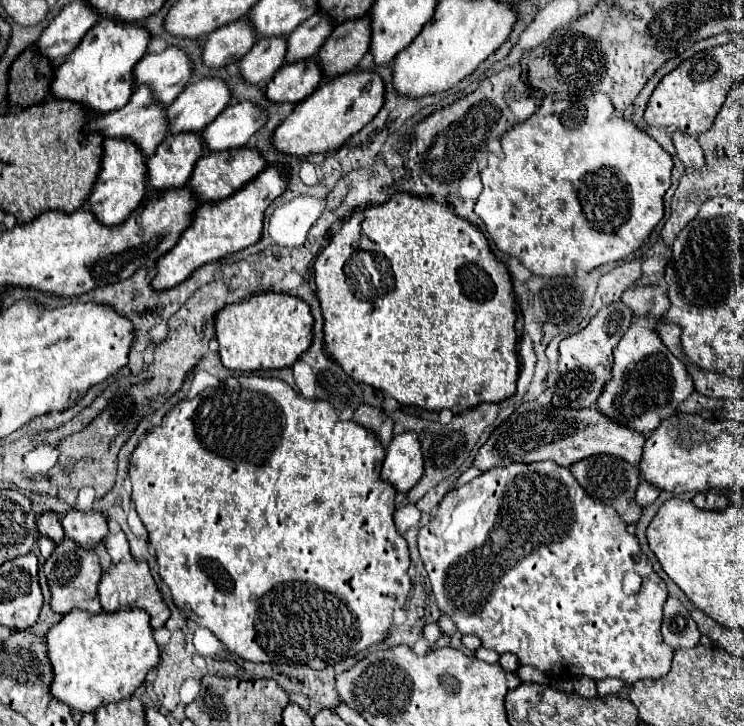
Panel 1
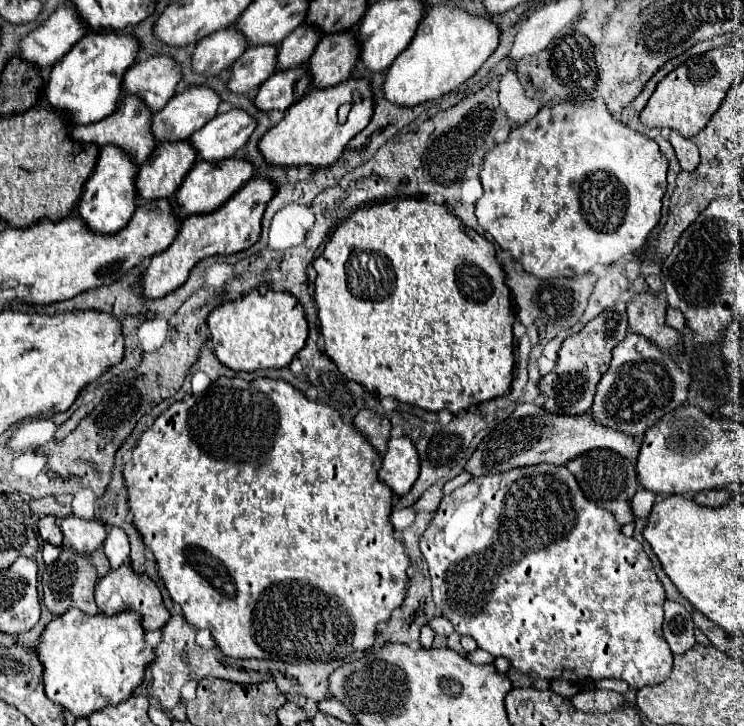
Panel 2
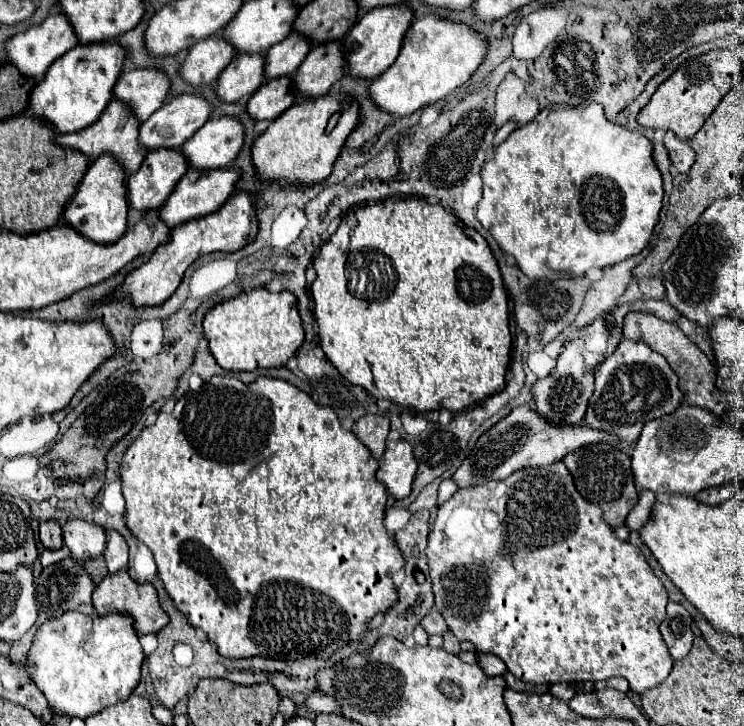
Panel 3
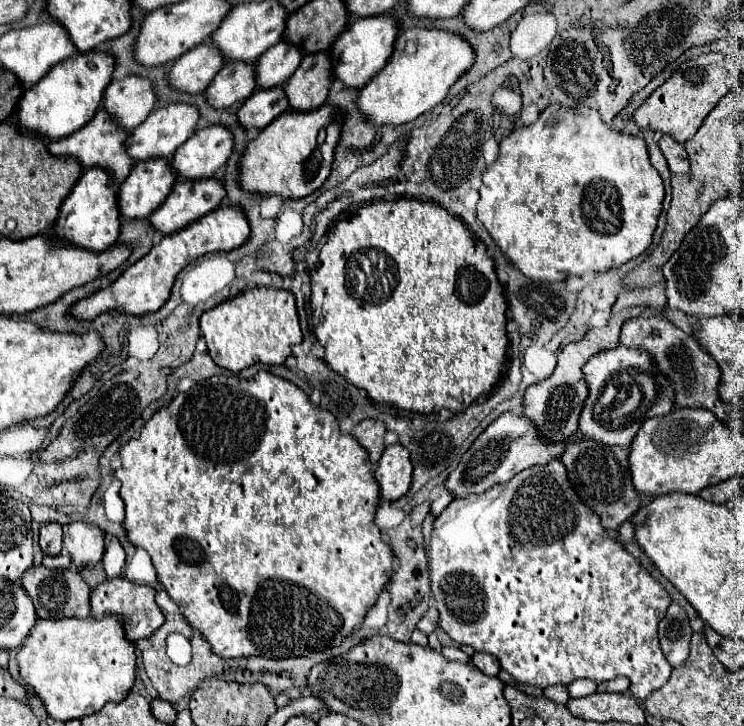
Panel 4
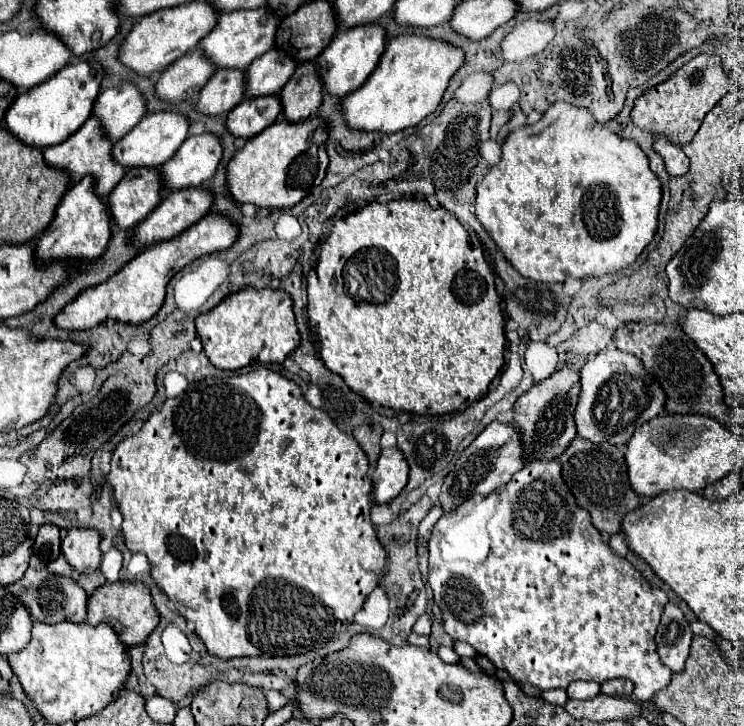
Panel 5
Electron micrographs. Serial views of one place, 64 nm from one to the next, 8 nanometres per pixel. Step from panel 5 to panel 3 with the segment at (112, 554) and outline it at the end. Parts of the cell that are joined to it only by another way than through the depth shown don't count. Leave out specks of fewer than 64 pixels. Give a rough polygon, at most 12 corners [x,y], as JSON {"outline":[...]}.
{"outline":[[114,530],[104,558],[110,574],[128,566],[128,546]]}

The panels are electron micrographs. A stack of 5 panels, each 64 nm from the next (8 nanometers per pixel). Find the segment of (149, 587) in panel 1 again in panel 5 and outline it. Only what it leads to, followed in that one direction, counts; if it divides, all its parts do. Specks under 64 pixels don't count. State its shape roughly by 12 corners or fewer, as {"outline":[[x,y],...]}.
{"outline":[[142,582],[104,584],[88,598],[88,624],[106,622],[130,648],[158,626]]}

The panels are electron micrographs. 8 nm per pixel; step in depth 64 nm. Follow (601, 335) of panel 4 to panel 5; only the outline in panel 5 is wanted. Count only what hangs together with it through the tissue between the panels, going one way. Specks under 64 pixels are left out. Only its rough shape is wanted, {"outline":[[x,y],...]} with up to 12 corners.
{"outline":[[568,366],[516,400],[510,424],[528,462],[556,460],[576,438],[580,394]]}

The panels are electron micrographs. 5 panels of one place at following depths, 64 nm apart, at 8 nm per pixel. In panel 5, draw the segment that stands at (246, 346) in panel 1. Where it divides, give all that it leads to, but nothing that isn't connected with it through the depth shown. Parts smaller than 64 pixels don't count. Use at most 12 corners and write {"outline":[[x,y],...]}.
{"outline":[[246,288],[196,318],[210,364],[282,364],[300,342],[290,296]]}

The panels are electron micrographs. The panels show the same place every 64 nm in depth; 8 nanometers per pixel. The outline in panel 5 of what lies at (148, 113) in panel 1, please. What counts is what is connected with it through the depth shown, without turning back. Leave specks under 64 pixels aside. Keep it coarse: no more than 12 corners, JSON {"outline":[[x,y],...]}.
{"outline":[[92,116],[44,162],[106,198],[124,176]]}

